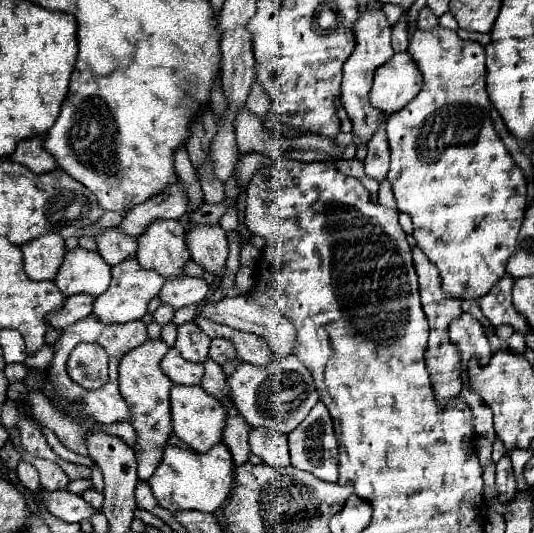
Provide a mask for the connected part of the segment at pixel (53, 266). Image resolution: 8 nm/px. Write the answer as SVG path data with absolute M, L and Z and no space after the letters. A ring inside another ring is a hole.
M41 235L29 245L23 245L21 251L25 257L25 273L33 281L53 281L65 257L65 241L61 235Z

